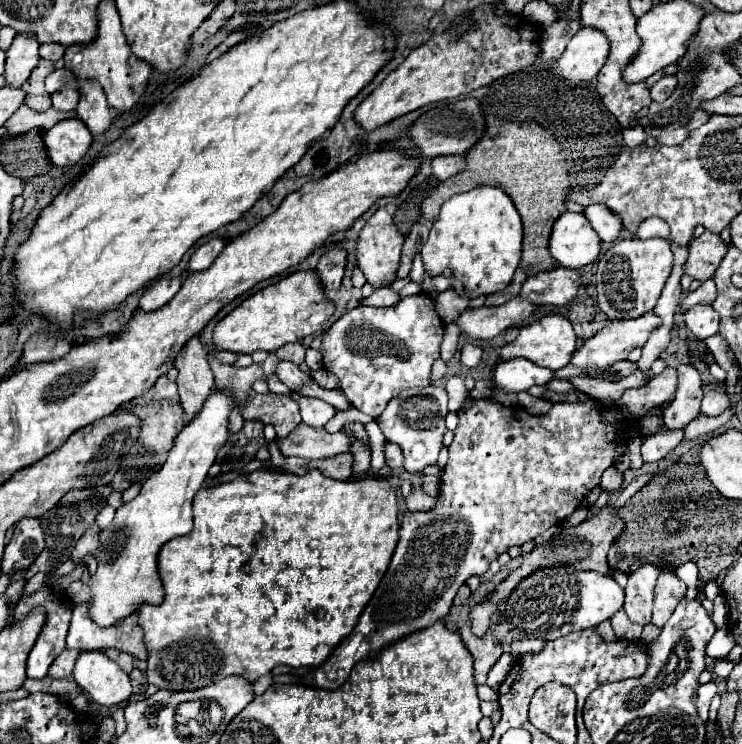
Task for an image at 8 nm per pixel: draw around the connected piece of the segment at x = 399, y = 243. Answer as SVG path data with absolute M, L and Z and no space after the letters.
M377 208L377 212L363 226L357 238L357 248L355 248L357 266L363 270L369 284L373 284L375 288L381 288L395 280L395 272L399 268L399 258L401 258L401 248L403 248L403 236L393 224L393 218L387 214L385 208Z

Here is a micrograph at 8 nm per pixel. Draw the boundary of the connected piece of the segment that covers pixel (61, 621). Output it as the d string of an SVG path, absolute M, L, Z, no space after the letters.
M43 586L43 590L37 590L35 594L29 594L29 596L23 596L19 602L17 602L17 610L15 610L15 622L21 622L23 618L27 618L27 614L35 608L43 608L45 610L45 624L43 624L43 630L33 646L33 650L29 652L29 658L27 658L27 678L45 678L47 676L47 670L49 666L53 664L55 656L59 652L63 652L65 648L65 636L67 636L67 628L69 628L69 620L71 620L71 604L57 596L49 586Z

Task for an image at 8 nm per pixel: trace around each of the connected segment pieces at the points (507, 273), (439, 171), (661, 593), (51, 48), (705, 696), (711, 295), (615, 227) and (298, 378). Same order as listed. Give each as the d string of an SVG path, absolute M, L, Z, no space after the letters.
M477 186L469 192L451 196L441 206L439 218L435 220L429 232L429 238L421 250L421 256L425 262L425 270L429 270L431 276L437 276L449 268L453 270L455 278L459 278L465 284L465 296L477 298L481 294L487 296L487 294L499 292L511 282L513 272L517 270L521 260L521 240L523 240L523 226L511 198L497 186Z
M437 156L431 160L431 170L437 180L447 180L465 170L465 156Z
M663 570L655 586L655 606L653 606L653 624L663 628L671 617L679 600L685 596L686 584L674 572Z
M55 42L43 44L41 50L39 50L41 58L49 58L49 60L53 60L53 62L57 62L57 60L63 56L63 52L65 52L65 46L63 46L63 44L55 44Z
M715 680L699 686L699 692L697 692L697 712L699 712L699 716L701 716L703 722L707 720L709 704L711 704L713 696L717 696L717 694L719 694L719 690L717 690L717 682Z
M705 280L695 292L689 292L683 302L681 302L681 312L691 308L693 304L711 304L717 296L717 288L715 288L715 282L713 280Z
M591 204L583 210L585 218L591 222L593 230L599 234L599 238L603 242L613 242L619 236L621 230L621 220L617 214L613 214L609 208L601 206L601 204Z
M287 360L279 362L275 374L279 376L279 380L281 380L289 390L297 390L297 388L301 388L301 386L305 386L305 384L309 384L309 382L313 380L309 374L301 372L299 366L295 366L293 362L287 362Z

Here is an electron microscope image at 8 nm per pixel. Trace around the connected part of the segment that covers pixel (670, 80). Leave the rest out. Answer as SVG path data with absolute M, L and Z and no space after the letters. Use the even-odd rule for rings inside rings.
M663 76L663 78L651 88L651 100L653 100L653 102L663 102L665 98L671 96L671 92L675 90L675 84L677 84L675 76Z

